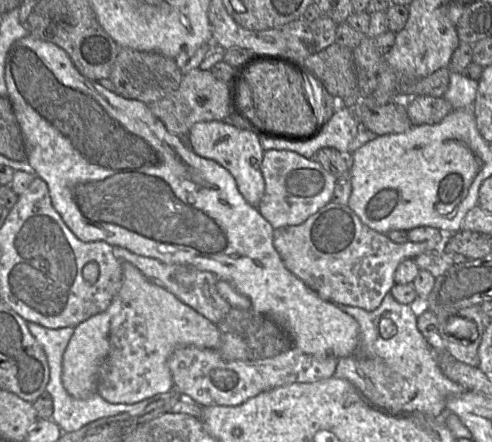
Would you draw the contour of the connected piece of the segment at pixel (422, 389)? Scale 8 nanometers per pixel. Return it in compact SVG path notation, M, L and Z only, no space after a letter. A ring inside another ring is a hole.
M389 291L380 305L372 311L349 305L336 305L358 322L359 334L355 353L338 358L334 377L348 380L370 402L389 412L420 413L430 418L435 418L440 414L444 417L444 421L446 416L453 414L446 409L447 398L466 390L442 373L436 360L436 350L430 346L419 331L417 310L414 311L411 304L399 303Z

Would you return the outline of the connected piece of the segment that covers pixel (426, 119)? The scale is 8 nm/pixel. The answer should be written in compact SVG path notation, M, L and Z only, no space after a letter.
M418 95L410 97L406 102L412 125L437 123L452 110L452 105L443 96Z

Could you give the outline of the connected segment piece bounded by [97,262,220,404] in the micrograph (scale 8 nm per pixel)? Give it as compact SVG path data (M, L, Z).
M121 262L121 268L121 288L106 310L110 318L110 350L100 368L97 392L112 404L135 404L171 389L173 380L168 359L175 349L182 346L216 349L220 343L220 331L216 324L182 303L157 282L145 277L131 263Z

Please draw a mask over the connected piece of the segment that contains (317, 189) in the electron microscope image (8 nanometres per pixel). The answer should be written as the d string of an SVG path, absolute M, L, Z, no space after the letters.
M270 149L263 153L260 171L265 182L265 190L257 210L274 229L299 225L331 201L336 177L327 172L315 158L306 158L290 150Z

